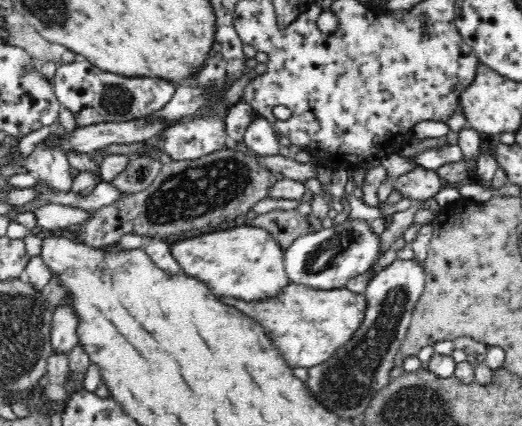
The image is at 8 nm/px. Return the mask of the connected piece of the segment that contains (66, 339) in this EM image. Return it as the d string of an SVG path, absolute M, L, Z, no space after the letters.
M67 290L66 296L53 308L51 335L55 350L69 352L74 344L78 344L80 321L75 307L75 294Z

